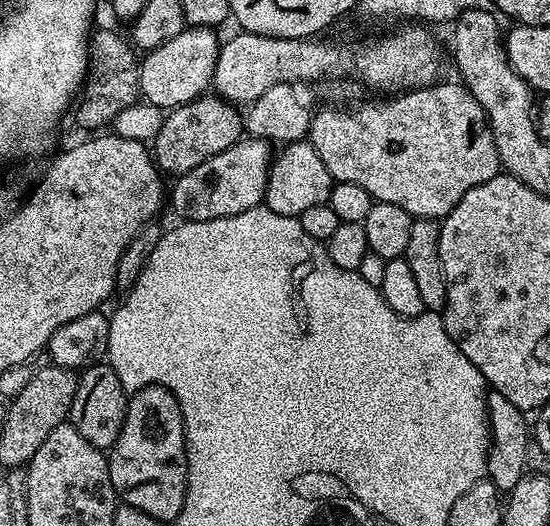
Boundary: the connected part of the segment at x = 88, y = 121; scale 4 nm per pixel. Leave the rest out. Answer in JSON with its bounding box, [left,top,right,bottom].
[74,29,140,132]

